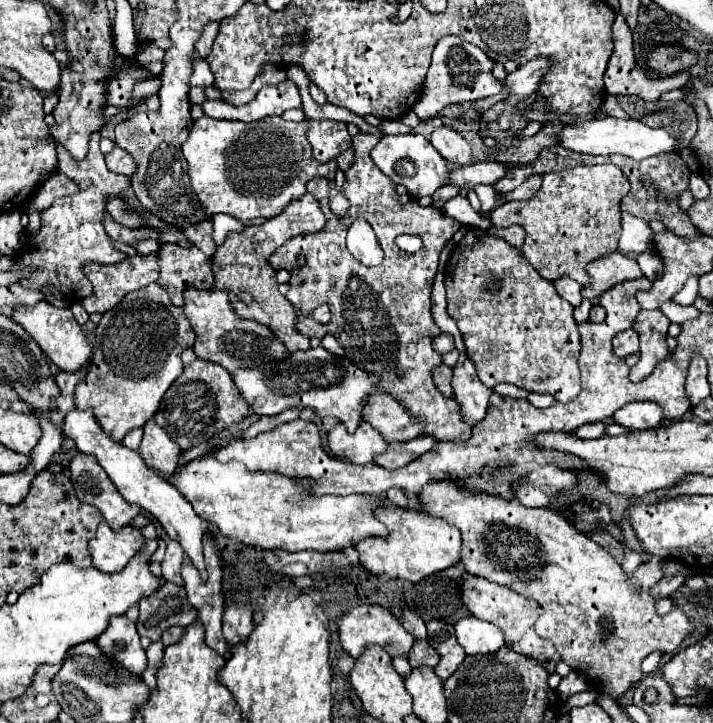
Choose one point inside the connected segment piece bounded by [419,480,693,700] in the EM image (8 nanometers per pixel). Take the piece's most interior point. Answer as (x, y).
(603, 623)

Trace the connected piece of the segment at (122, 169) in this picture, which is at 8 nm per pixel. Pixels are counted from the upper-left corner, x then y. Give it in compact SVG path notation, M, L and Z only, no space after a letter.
M115 146L109 154L105 154L105 162L107 162L107 168L117 174L125 174L125 176L135 174L135 160L131 158L131 154L127 154L127 150L119 146Z

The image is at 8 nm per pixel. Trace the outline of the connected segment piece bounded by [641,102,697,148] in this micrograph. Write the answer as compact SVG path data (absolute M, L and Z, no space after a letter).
M677 102L665 110L645 114L641 120L651 128L667 130L673 138L681 140L681 148L687 148L697 132L697 118L691 104L687 102Z

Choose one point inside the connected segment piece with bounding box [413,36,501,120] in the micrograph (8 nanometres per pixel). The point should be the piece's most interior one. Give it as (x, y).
(460, 71)

